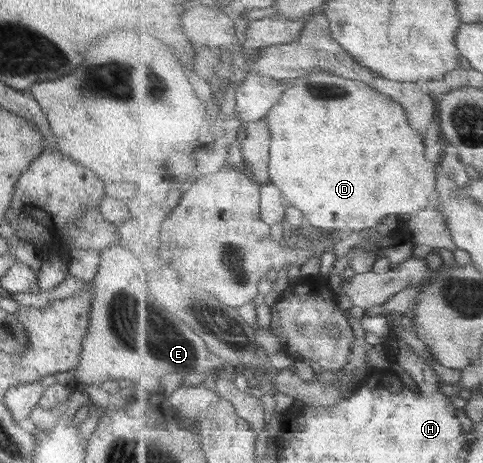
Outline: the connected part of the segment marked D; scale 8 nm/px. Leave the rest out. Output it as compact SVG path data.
M316 69L312 71L309 77L298 77L297 79L291 80L292 86L285 88L283 96L279 99L279 103L271 109L267 118L264 118L267 127L269 127L269 131L271 131L270 180L283 192L286 203L289 203L294 208L301 209L307 216L308 221L311 221L310 225L330 233L330 237L343 236L352 231L356 233L367 231L375 227L377 223L381 223L381 219L385 219L391 213L397 215L400 213L408 213L411 215L431 207L437 195L437 164L425 159L425 143L423 143L423 137L409 123L406 110L397 101L393 101L387 95L379 93L379 90L373 89L368 83L361 83L361 80L355 80L357 89L355 91L349 91L349 95L345 95L344 97L315 97L311 93L311 87L309 85L329 83L325 79L335 79L335 75Z

